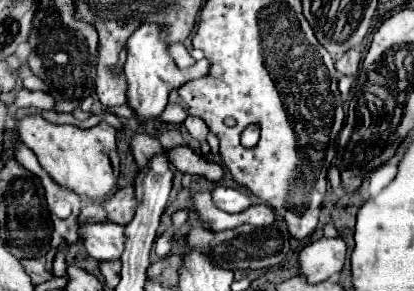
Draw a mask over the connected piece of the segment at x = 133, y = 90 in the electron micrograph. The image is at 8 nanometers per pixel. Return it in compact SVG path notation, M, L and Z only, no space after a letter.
M143 24L139 26L133 36L127 40L127 60L123 66L123 72L127 76L127 102L137 112L137 118L157 118L165 106L169 92L173 88L179 88L179 84L185 84L191 80L191 74L185 70L179 70L175 66L175 60L169 54L169 44L161 38L161 34L167 28L161 24Z

